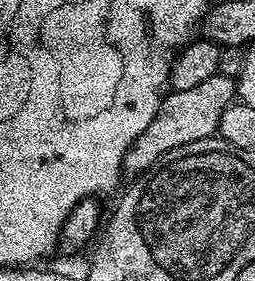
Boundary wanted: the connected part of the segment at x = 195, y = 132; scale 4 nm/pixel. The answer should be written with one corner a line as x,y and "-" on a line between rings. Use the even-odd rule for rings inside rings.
221,74
208,78
208,82
200,82
200,86
192,86
192,90
171,91
158,107
148,130
144,130
144,134
140,134
140,138
136,138
136,142
132,142
126,152
125,171
133,174
147,172
164,154
188,142
211,139
217,133
224,110
228,110
228,106
235,103
235,100
235,77

